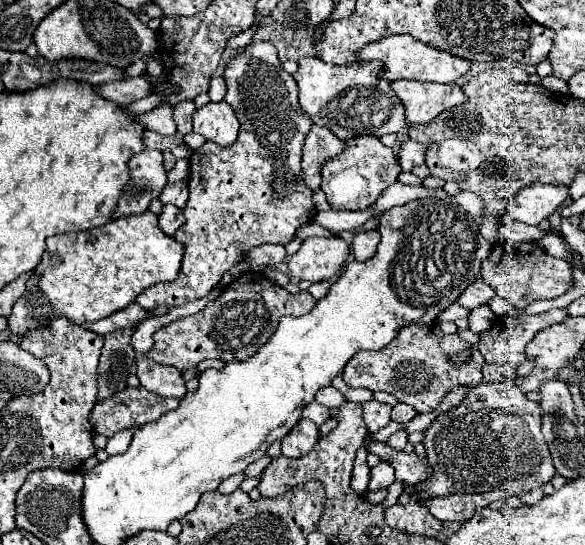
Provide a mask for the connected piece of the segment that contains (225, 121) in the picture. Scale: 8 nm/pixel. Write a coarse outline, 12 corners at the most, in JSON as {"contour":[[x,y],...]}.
{"contour":[[225,101],[195,111],[193,131],[233,145],[239,121]]}

